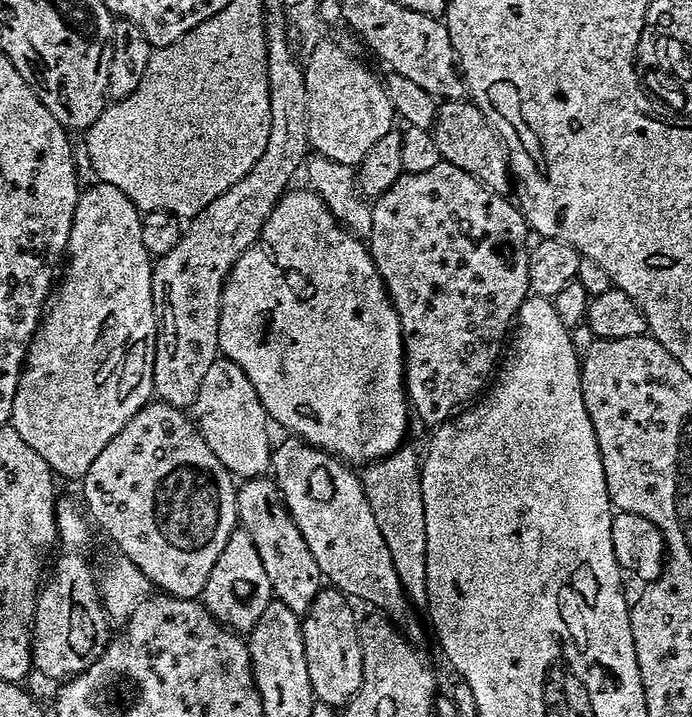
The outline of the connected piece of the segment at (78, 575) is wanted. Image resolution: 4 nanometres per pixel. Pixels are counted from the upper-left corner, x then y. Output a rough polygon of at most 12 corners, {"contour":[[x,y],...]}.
{"contour":[[57,499],[64,553],[32,619],[33,669],[89,671],[108,616],[81,505]]}

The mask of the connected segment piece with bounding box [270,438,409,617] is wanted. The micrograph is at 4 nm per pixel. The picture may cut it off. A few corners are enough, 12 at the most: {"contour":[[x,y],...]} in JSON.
{"contour":[[304,440],[270,472],[321,577],[409,601],[357,469]]}

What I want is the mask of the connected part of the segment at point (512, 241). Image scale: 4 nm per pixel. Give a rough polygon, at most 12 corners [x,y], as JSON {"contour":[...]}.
{"contour":[[442,162],[372,204],[406,391],[479,397],[530,294],[524,213]]}

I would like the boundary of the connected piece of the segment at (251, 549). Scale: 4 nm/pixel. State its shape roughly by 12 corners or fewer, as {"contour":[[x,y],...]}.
{"contour":[[232,532],[210,570],[204,607],[247,634],[272,599],[250,534]]}

